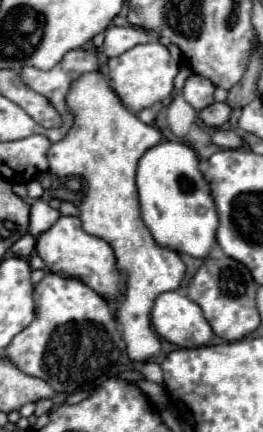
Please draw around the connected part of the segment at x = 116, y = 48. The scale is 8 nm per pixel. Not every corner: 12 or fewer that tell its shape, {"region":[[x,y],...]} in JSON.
{"region":[[108,27],[104,53],[118,57],[134,45],[148,43],[142,27]]}

